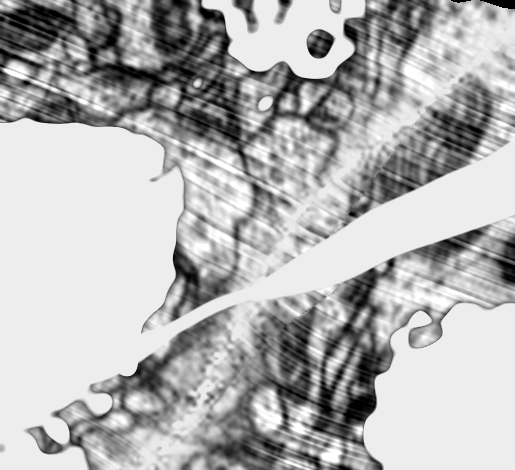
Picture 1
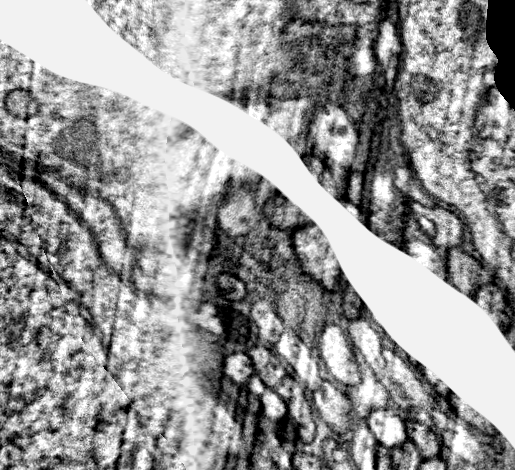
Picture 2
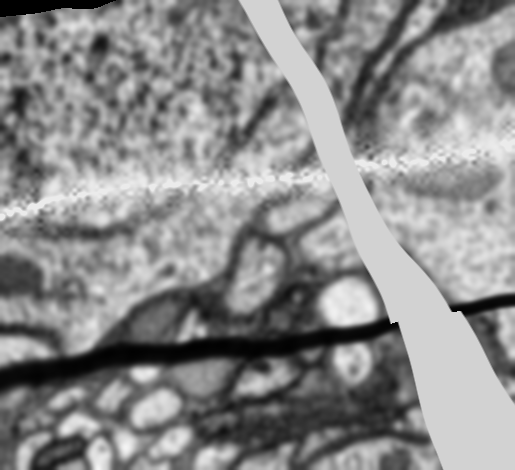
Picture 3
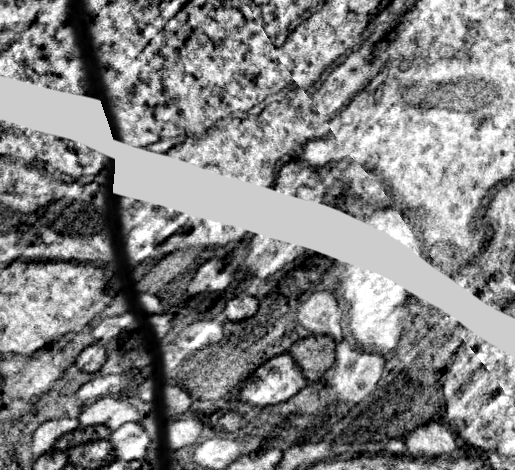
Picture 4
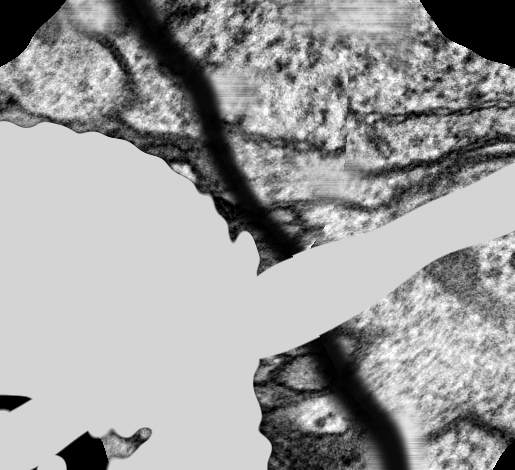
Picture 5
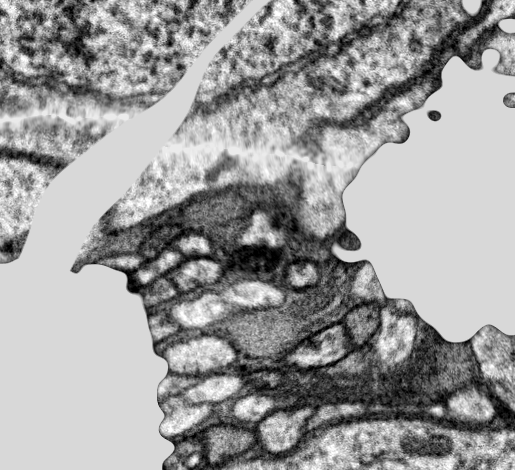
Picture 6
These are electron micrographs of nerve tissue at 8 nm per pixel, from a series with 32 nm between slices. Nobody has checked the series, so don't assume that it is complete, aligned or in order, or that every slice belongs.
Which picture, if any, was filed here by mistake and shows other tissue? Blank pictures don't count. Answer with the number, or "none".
1

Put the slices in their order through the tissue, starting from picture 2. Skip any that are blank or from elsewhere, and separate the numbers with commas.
2, 5, 3, 6, 4

